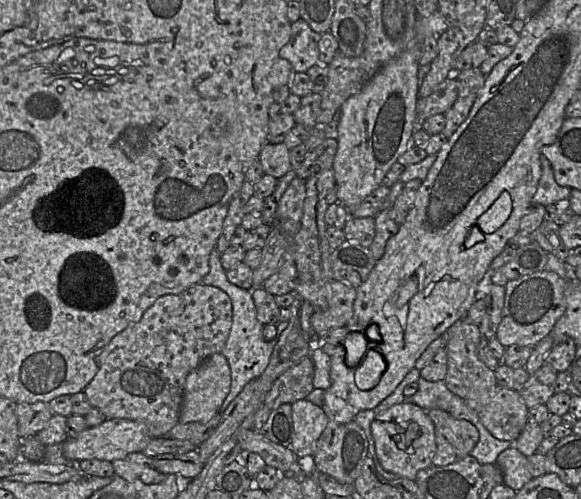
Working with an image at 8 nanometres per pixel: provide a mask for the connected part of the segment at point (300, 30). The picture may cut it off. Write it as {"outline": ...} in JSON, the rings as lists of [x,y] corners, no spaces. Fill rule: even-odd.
{"outline":[[[299,18],[291,24],[290,39],[279,51],[280,57],[290,62],[294,72],[306,72],[320,63],[318,41],[321,35]]]}

